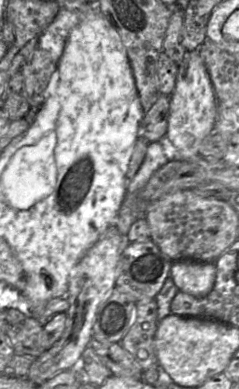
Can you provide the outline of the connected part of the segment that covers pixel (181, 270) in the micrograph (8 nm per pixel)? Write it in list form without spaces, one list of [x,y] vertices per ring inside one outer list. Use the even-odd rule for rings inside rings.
[[[179,260],[172,263],[170,276],[179,291],[203,297],[208,295],[214,287],[216,280],[215,262]]]

